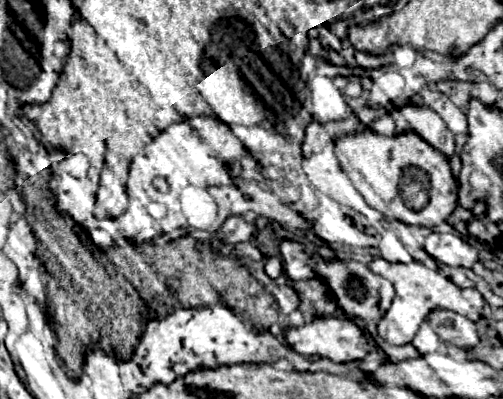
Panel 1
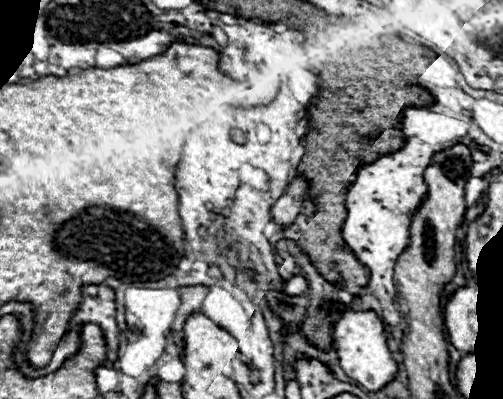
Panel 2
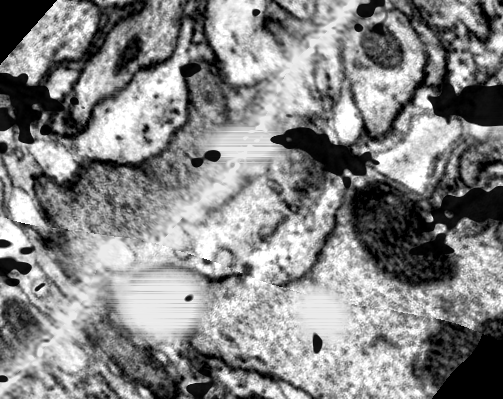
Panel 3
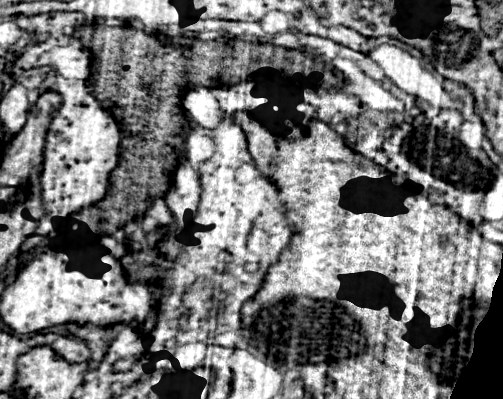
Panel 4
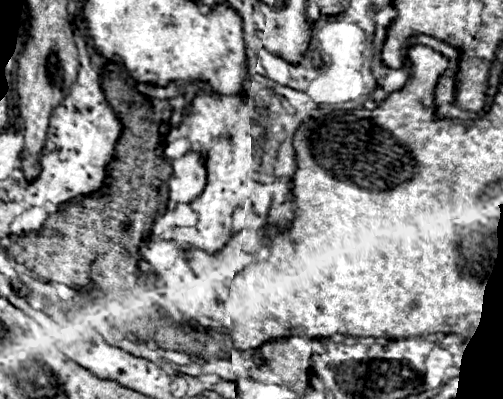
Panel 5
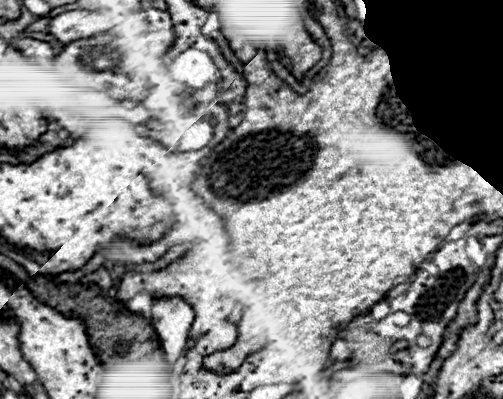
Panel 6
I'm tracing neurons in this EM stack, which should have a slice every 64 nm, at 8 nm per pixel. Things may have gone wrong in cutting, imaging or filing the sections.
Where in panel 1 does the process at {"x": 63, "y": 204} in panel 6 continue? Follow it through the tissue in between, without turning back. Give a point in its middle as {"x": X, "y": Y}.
{"x": 343, "y": 342}

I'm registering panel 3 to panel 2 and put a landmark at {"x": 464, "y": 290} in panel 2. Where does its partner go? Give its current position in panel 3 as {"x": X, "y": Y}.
{"x": 118, "y": 9}

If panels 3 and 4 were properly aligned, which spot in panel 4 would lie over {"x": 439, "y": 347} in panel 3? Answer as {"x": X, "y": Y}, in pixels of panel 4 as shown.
{"x": 461, "y": 338}

